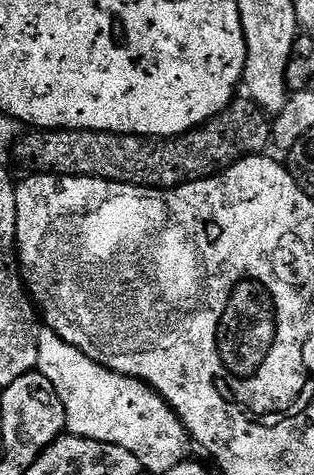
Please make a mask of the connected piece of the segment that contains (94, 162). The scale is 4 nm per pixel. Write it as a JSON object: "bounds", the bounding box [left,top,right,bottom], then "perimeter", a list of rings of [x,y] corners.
{"bounds":[17,98,271,190],"perimeter":[[[235,98],[220,114],[207,120],[201,128],[193,128],[182,136],[173,138],[151,138],[149,136],[121,136],[115,132],[93,132],[92,130],[34,130],[17,141],[18,164],[30,174],[43,176],[83,176],[110,180],[113,184],[130,184],[133,188],[165,190],[177,188],[179,184],[191,184],[197,180],[207,180],[225,168],[232,167],[249,156],[257,156],[267,151],[271,143],[271,121],[267,113],[257,108],[252,101]]]}

